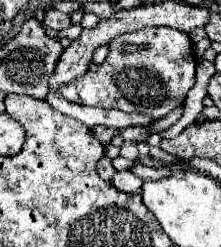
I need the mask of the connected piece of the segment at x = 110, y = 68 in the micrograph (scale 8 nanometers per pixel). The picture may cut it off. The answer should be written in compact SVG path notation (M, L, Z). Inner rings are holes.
M148 27L142 31L126 33L116 37L109 48L108 57L98 71L86 73L76 81L70 81L58 89L58 93L78 105L86 107L104 107L120 109L126 113L142 113L154 119L166 117L172 109L180 107L186 99L188 89L194 85L196 59L192 41L184 31L166 29L166 27ZM124 45L144 45L146 51L126 53Z

